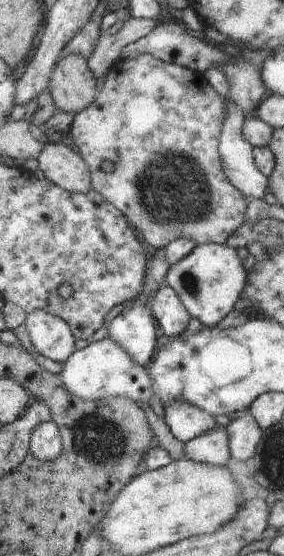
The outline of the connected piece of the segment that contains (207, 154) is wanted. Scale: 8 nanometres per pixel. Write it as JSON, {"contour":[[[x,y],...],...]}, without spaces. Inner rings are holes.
{"contour":[[[142,53],[134,58],[119,59],[111,66],[111,69],[101,79],[94,100],[73,117],[69,135],[72,137],[72,143],[79,147],[79,153],[81,153],[79,155],[88,165],[91,188],[100,193],[110,204],[115,204],[115,207],[126,217],[128,224],[138,231],[151,247],[157,250],[164,248],[177,238],[195,240],[197,244],[225,244],[227,238],[233,235],[233,232],[243,223],[248,206],[245,196],[227,179],[219,155],[220,133],[227,115],[227,108],[228,103],[208,83],[204,74],[177,65],[177,63],[161,61],[150,53]],[[105,161],[113,165],[113,169],[109,172],[103,170]],[[159,189],[169,189],[169,197],[165,199],[163,195],[159,195]]]}

